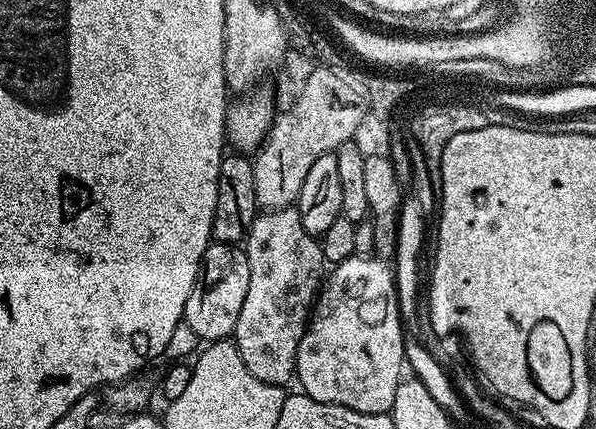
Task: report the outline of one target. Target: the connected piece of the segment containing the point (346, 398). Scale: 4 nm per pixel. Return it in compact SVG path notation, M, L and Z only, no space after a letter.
M354 255L348 257L345 261L340 261L338 265L332 266L331 272L328 274L327 280L324 282L323 288L319 293L319 300L316 302L315 308L312 310L309 323L305 326L305 334L297 348L297 371L295 381L300 392L305 393L311 399L315 399L319 403L331 403L339 407L347 407L351 411L359 411L360 413L388 413L391 403L395 403L395 387L399 387L399 383L403 380L403 372L401 373L401 365L406 364L405 359L405 342L407 334L401 327L400 311L395 304L394 292L394 266L387 263L378 255Z

